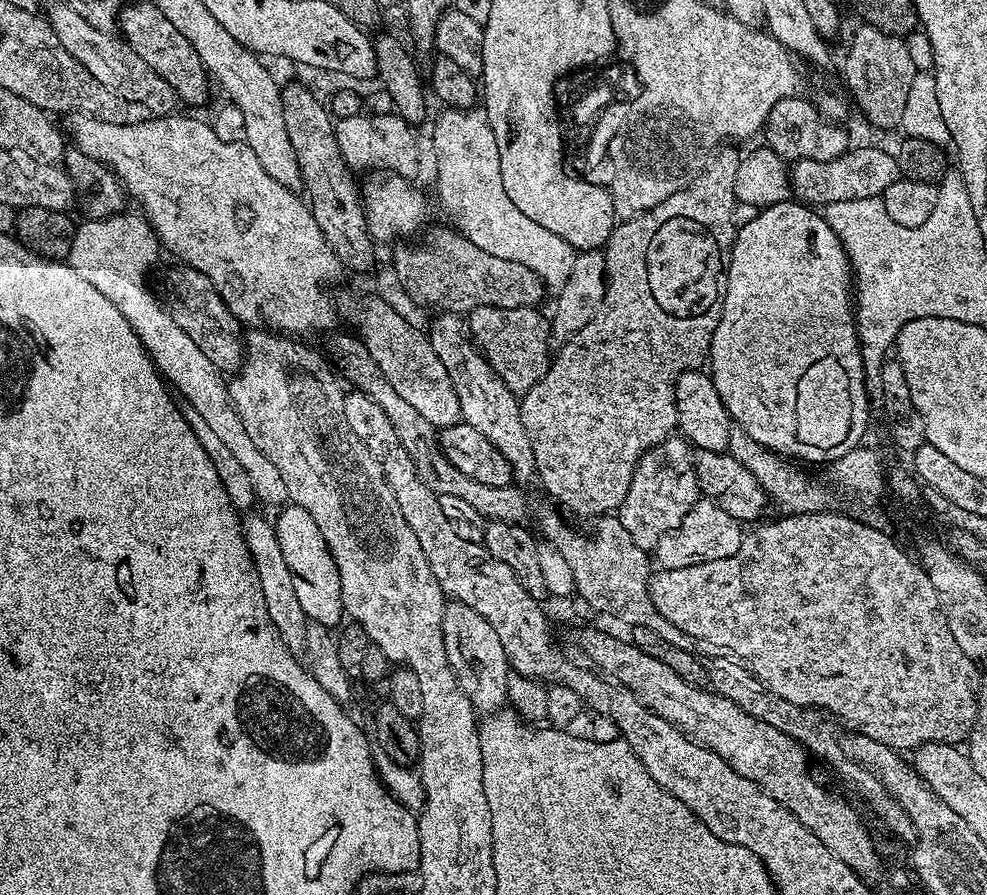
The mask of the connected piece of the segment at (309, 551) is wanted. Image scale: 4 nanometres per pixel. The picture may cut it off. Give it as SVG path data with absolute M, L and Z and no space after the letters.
M289 502L277 512L280 513L274 516L274 523L278 542L286 566L290 566L290 578L294 578L294 591L297 594L298 603L301 604L302 610L311 623L339 625L345 610L340 597L338 566L330 554L330 546L326 546L326 538L322 538L322 530L318 530L314 517L297 504Z

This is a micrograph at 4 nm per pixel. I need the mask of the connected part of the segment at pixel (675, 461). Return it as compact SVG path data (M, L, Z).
M673 434L668 436L658 446L654 446L649 452L644 452L636 463L636 469L630 482L630 490L626 490L626 498L621 502L618 515L622 526L630 533L630 538L638 542L646 550L655 549L658 541L670 530L674 530L690 514L690 510L701 499L698 478L696 477L696 457L693 445L689 444L683 436Z

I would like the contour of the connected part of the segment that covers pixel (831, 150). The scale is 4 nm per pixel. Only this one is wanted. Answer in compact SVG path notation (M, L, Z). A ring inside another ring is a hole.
M797 94L790 98L782 98L782 102L778 102L778 106L774 106L774 110L770 110L770 114L766 118L762 129L763 143L774 154L778 154L781 160L785 162L795 162L797 160L813 160L814 162L830 162L834 158L838 158L843 152L849 151L848 132L839 123L827 120L820 113L819 107L815 103L812 104L808 100L803 100L803 95Z

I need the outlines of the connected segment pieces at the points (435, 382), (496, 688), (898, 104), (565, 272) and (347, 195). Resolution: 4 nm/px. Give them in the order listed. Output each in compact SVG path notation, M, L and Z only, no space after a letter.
M348 292L338 296L338 312L353 324L355 331L363 340L366 350L370 350L370 358L378 362L378 370L386 374L386 382L394 386L394 391L426 422L439 430L451 424L461 423L458 396L455 394L454 386L446 374L446 367L434 352L429 337L419 332L410 321L404 320L404 316L396 308L391 308L384 300L372 296L365 302L364 308Z
M448 602L442 614L442 638L446 642L446 658L454 670L454 678L477 713L491 714L505 707L510 669L506 650L502 650L502 642L498 642L494 626L490 626L478 610L470 610L470 606L465 604Z
M861 23L859 25L860 29L857 30L856 33L852 36L852 45L848 48L848 53L844 56L844 84L846 87L852 91L851 99L854 101L856 99L856 104L860 107L860 112L865 116L866 119L869 120L870 123L873 124L876 128L893 128L893 130L899 129L900 123L902 122L902 114L906 107L906 93L910 91L910 86L914 82L914 78L916 77L916 73L918 71L918 60L917 57L914 57L910 54L910 50L906 50L906 46L904 45L903 39L898 36L891 36L890 34L886 34L882 30L878 30L874 26L870 26L866 23Z
M480 106L445 107L443 111L432 128L432 148L436 151L436 192L440 195L441 206L452 215L451 223L455 231L474 242L478 250L494 254L494 258L510 258L510 262L522 262L522 266L530 266L530 270L534 270L534 274L542 278L545 289L560 289L566 278L570 278L570 269L574 266L577 249L573 248L570 242L558 238L558 234L550 234L550 230L538 226L538 222L530 222L530 218L526 218L526 214L522 214L522 210L518 210L518 206L510 202L502 186L498 142L488 121L488 113Z
M299 82L285 83L280 89L280 101L286 135L290 137L290 146L294 146L298 162L302 192L308 207L312 209L314 222L318 222L318 230L322 230L326 242L345 269L370 271L376 260L377 245L368 233L362 194L358 184L352 181L353 169L342 158L332 113L325 101L314 98L314 94Z

